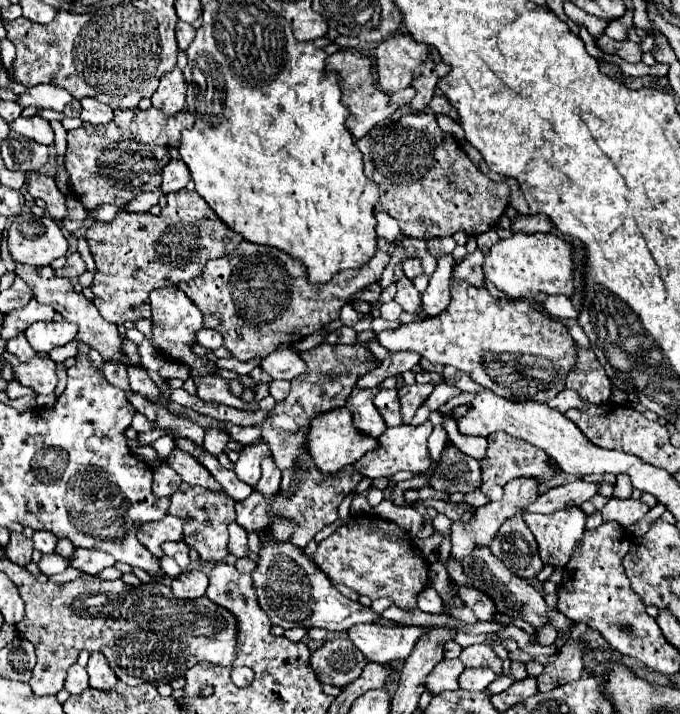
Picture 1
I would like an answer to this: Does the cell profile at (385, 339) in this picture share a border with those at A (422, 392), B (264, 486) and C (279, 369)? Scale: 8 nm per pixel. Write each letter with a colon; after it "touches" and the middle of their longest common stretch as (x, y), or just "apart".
A: apart
B: apart
C: apart

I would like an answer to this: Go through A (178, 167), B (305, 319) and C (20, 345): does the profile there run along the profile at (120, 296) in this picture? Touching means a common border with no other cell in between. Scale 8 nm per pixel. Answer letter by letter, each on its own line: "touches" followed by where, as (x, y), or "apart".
A: touches (176, 190)
B: touches (207, 263)
C: apart

